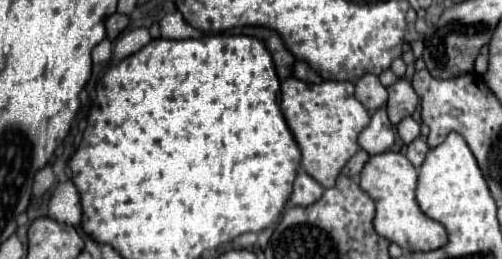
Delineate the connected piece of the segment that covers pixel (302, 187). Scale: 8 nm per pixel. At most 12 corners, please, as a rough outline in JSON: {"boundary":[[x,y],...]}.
{"boundary":[[300,170],[290,202],[308,206],[320,200],[324,188]]}

